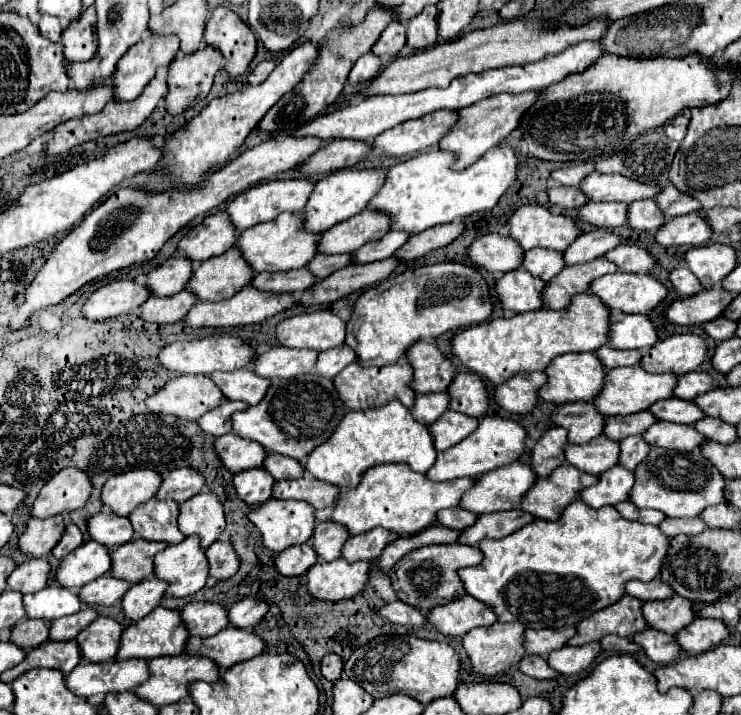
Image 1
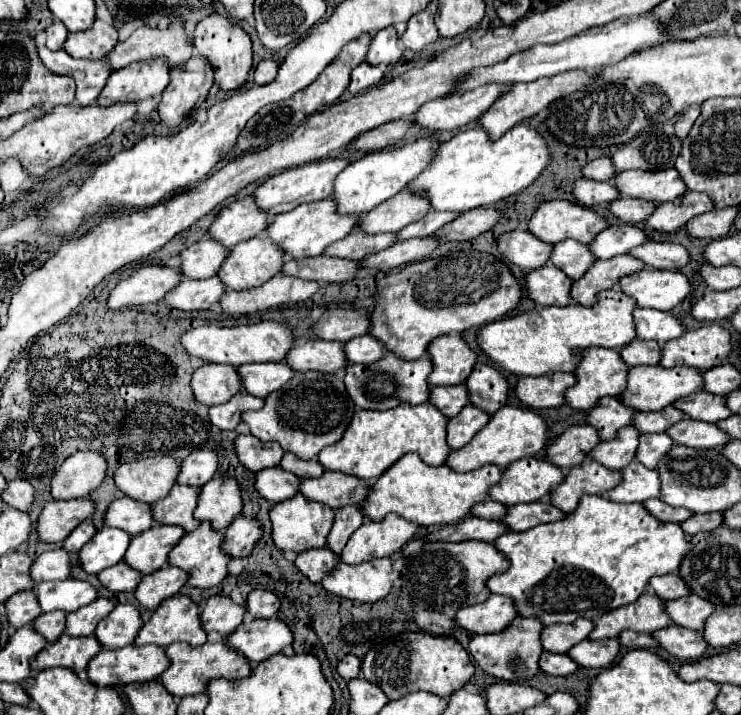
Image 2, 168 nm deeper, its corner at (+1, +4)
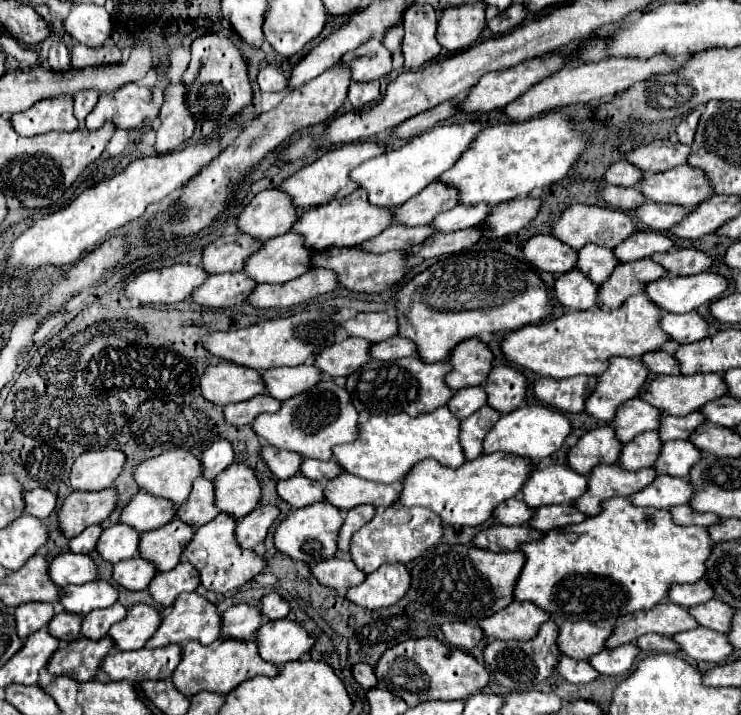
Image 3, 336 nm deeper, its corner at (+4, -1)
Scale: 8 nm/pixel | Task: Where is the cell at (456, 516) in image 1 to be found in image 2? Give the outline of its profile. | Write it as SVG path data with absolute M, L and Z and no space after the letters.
M491 498L479 502L479 506L475 506L475 510L473 510L473 516L485 518L485 520L501 520L505 514L507 514L507 506L497 500L491 500Z

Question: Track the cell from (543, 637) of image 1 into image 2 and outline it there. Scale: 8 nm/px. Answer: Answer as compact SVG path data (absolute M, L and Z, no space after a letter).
M579 618L579 622L573 624L555 624L555 626L545 626L543 634L541 634L541 642L543 648L547 652L557 652L557 654L565 654L569 652L575 644L579 644L581 640L585 640L591 630L593 630L593 622L587 618Z

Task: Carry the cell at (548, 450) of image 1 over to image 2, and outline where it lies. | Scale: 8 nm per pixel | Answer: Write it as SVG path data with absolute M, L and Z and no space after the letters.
M571 426L547 448L547 456L567 472L571 466L579 466L599 442L599 432L593 426Z

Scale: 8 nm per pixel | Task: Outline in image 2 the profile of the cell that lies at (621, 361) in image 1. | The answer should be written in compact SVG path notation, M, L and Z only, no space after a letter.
M635 340L631 344L627 344L623 350L623 360L629 366L639 366L639 364L651 364L657 366L661 360L661 352L659 352L659 344L655 340Z

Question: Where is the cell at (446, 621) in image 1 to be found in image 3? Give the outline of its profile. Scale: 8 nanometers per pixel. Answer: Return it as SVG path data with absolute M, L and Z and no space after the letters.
M512 601L496 615L480 619L478 625L488 639L532 639L540 623L548 619L550 615L534 607L530 601Z

